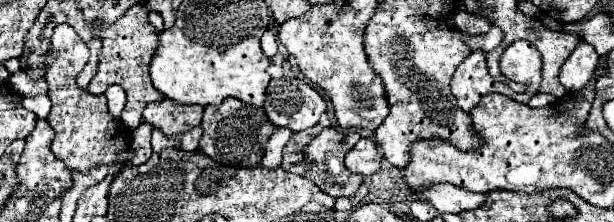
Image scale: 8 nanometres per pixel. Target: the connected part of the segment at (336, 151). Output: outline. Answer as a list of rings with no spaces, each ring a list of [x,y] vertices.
[[[320,124],[308,128],[308,130],[302,130],[302,132],[294,132],[288,146],[284,148],[284,162],[282,162],[282,168],[292,172],[292,174],[298,174],[298,176],[304,176],[308,180],[312,180],[322,192],[330,194],[332,198],[340,198],[340,196],[352,196],[358,186],[362,184],[362,176],[356,176],[352,174],[346,166],[344,166],[344,156],[352,150],[352,146],[360,140],[360,134],[358,132],[352,132],[352,130],[334,130],[332,126],[324,128]]]

